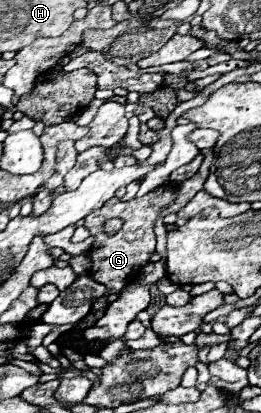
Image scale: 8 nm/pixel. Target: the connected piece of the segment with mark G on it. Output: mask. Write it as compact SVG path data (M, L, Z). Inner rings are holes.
M203 151L205 159L199 167L199 171L191 177L185 179L181 183L171 183L171 185L161 185L155 191L143 195L143 197L135 197L131 201L121 201L119 197L113 197L105 202L105 205L97 211L85 217L85 227L89 229L89 233L93 235L93 247L91 247L91 277L99 283L103 283L105 287L109 287L109 293L119 293L127 283L131 283L131 279L135 279L141 273L141 267L149 263L149 257L155 253L155 221L159 217L165 217L169 213L177 213L181 209L181 205L177 201L189 201L191 197L195 197L201 189L203 183L209 175L209 167L213 161L213 151ZM111 217L121 217L125 221L123 229L115 235L105 235L103 231L103 221L111 219Z

